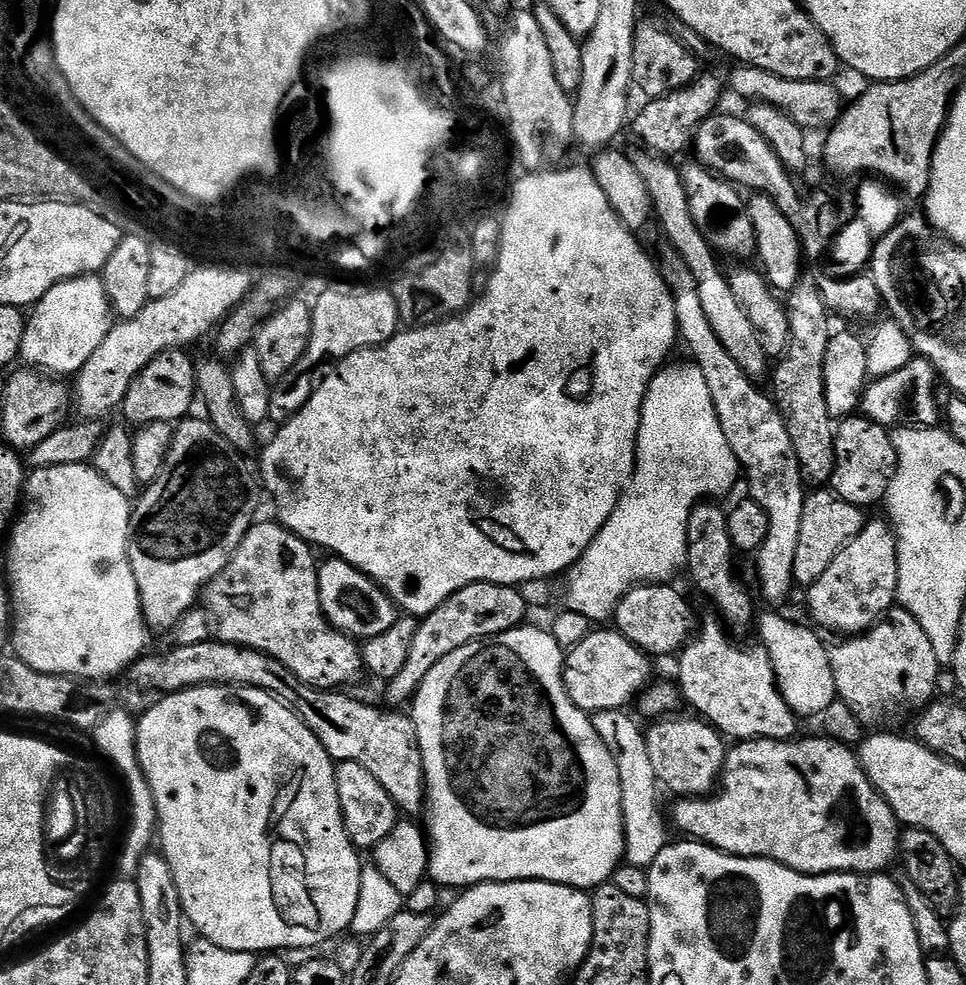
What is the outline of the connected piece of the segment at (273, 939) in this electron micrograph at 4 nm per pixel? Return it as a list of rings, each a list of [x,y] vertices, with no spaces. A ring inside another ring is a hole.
[[[204,684],[200,688],[183,688],[180,692],[170,692],[159,697],[153,708],[144,712],[144,717],[139,717],[136,725],[136,757],[140,768],[144,772],[146,782],[152,791],[156,803],[156,819],[158,821],[158,844],[162,849],[166,862],[170,862],[170,871],[174,873],[174,882],[178,886],[178,898],[182,902],[185,921],[197,928],[199,935],[221,947],[222,950],[253,952],[255,954],[276,954],[280,948],[316,948],[327,940],[335,941],[348,928],[350,922],[356,920],[356,907],[352,905],[352,856],[344,856],[344,835],[347,834],[346,826],[340,818],[340,803],[338,802],[338,786],[336,785],[336,764],[328,751],[318,742],[318,738],[307,728],[300,717],[277,696],[261,688],[242,688],[234,684]]]

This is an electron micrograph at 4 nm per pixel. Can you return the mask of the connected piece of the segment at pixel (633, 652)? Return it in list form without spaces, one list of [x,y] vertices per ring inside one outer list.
[[[592,630],[589,636],[584,636],[572,652],[567,653],[564,661],[564,685],[574,702],[586,713],[602,710],[623,709],[624,704],[633,703],[634,698],[648,687],[652,676],[652,664],[648,653],[634,646],[620,632],[609,630]]]

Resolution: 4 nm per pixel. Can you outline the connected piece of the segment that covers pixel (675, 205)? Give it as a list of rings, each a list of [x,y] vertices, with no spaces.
[[[655,154],[635,157],[638,174],[642,174],[642,182],[646,182],[646,190],[652,199],[652,211],[655,219],[660,219],[660,228],[668,235],[667,243],[690,266],[690,274],[694,274],[694,286],[698,290],[698,298],[702,301],[702,310],[710,322],[714,334],[718,334],[718,342],[726,346],[726,354],[742,366],[744,373],[753,382],[767,377],[770,372],[770,357],[762,350],[762,342],[758,342],[758,330],[754,330],[754,322],[746,318],[746,310],[734,298],[734,290],[730,290],[730,282],[725,269],[720,269],[721,261],[718,253],[708,239],[698,230],[694,218],[690,218],[690,202],[686,198],[686,186],[679,167],[675,168],[671,159]]]

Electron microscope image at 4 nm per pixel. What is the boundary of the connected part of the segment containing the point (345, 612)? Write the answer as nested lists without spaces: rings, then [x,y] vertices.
[[[328,558],[317,567],[316,573],[320,605],[324,617],[332,623],[332,627],[349,634],[357,634],[356,632],[386,634],[386,630],[394,626],[394,622],[398,619],[396,603],[384,593],[384,589],[376,581],[362,574],[354,566],[350,566],[350,562]]]

